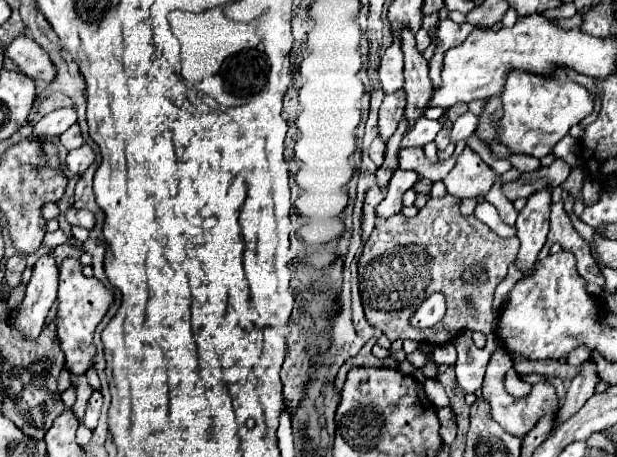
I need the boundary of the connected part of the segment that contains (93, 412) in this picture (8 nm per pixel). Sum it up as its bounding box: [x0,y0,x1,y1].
[84,391,102,429]

